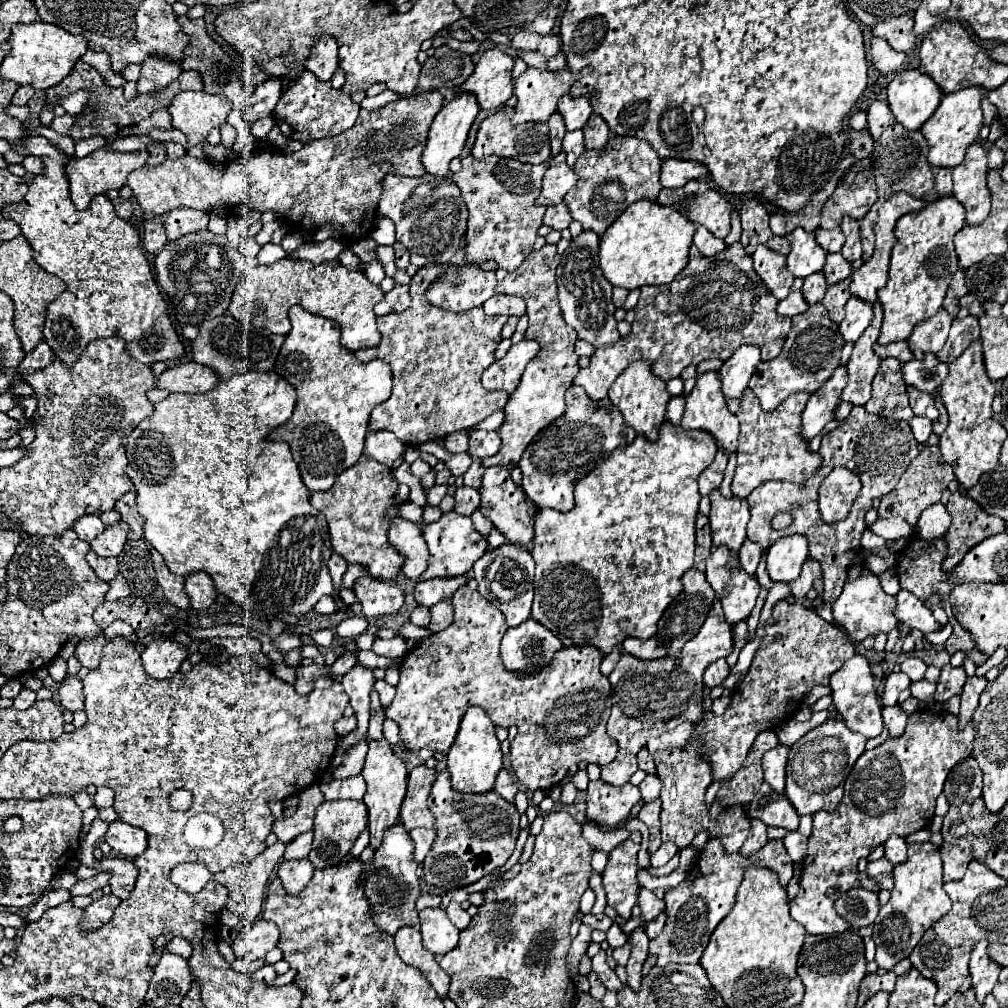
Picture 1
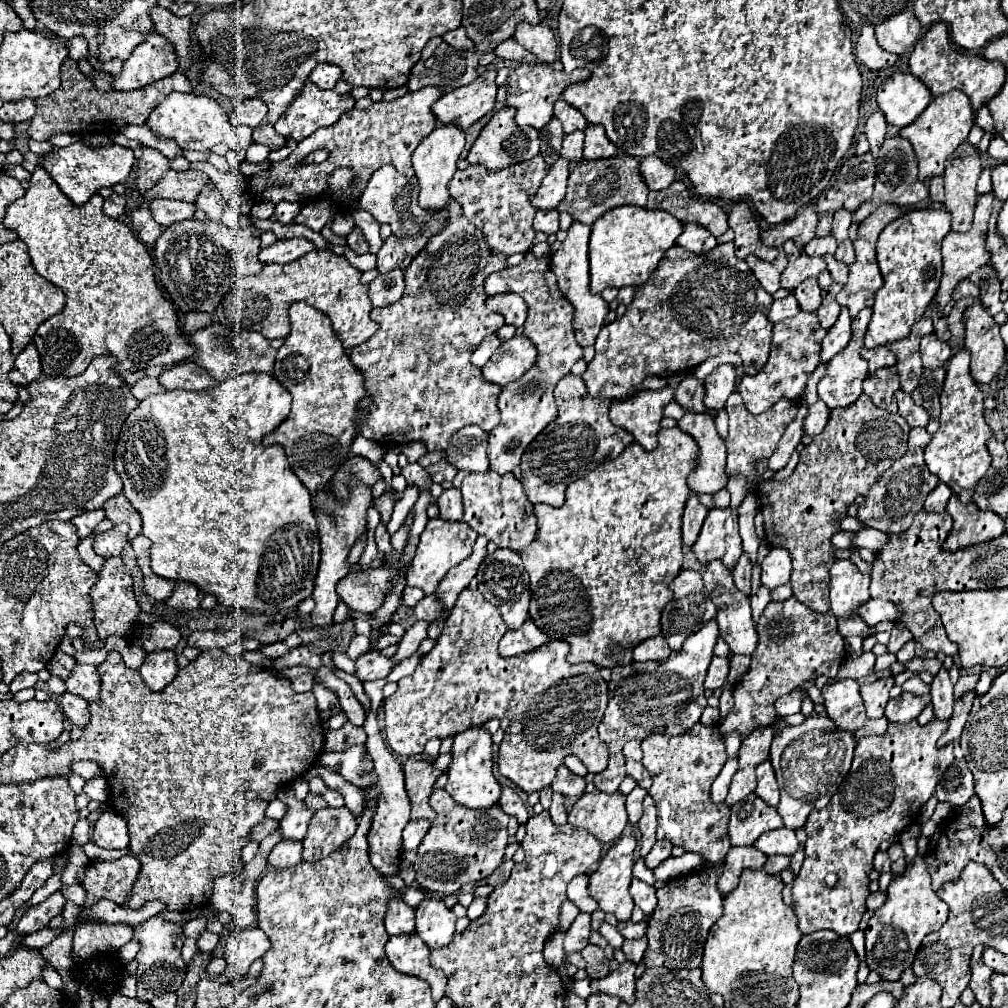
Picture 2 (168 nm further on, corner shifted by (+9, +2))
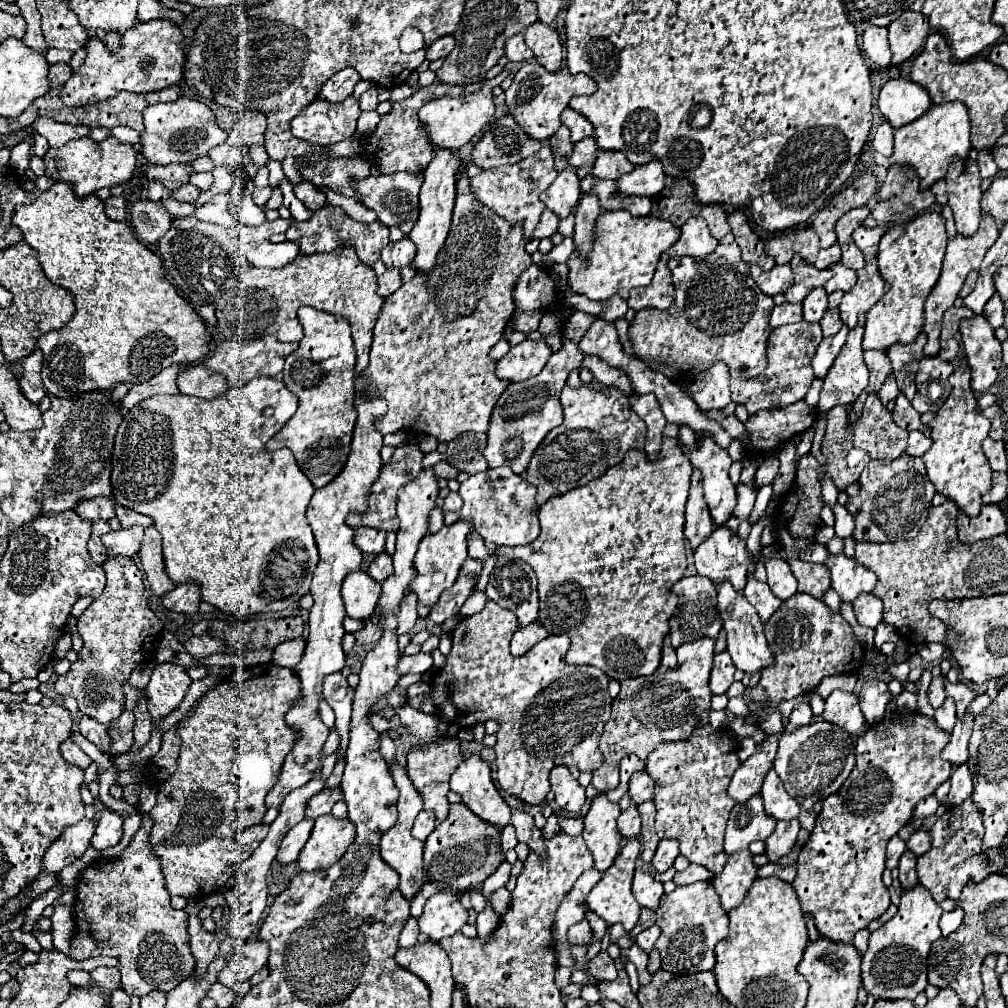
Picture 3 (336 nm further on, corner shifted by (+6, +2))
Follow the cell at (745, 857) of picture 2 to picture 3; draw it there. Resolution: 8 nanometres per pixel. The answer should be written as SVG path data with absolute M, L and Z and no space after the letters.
M737 851L737 855L729 857L721 875L713 877L713 887L721 897L725 913L743 903L755 877L757 877L757 867L753 865L749 851Z

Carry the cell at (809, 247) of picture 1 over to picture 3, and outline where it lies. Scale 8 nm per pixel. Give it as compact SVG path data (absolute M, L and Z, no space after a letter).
M799 255L791 259L791 269L795 273L795 283L785 293L787 303L803 303L803 299L809 295L809 291L813 291L817 287L823 287L833 277L831 269L819 271L815 267L809 267L809 265L803 263L803 259Z

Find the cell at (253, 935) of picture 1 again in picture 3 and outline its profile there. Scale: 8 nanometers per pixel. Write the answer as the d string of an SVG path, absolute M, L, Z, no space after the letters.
M247 941L245 945L238 946L234 950L219 973L219 983L227 987L235 987L241 981L249 981L257 971L261 971L267 963L269 945L261 941Z

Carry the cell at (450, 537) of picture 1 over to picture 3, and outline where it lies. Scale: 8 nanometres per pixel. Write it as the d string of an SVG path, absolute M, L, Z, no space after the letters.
M457 521L453 525L445 525L439 533L435 535L425 535L419 543L419 549L413 557L413 569L415 569L415 579L409 583L407 591L417 595L417 615L419 617L427 617L433 609L433 605L437 603L441 591L449 589L457 575L459 569L467 557L467 535L473 531L471 523L465 521Z

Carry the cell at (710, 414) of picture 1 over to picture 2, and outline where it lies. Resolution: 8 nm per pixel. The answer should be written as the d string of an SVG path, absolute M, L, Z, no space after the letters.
M686 409L684 417L678 421L678 427L692 435L700 447L698 469L690 475L688 483L694 493L716 493L724 489L728 477L724 473L726 465L726 441L718 435L714 417L704 413L694 413Z

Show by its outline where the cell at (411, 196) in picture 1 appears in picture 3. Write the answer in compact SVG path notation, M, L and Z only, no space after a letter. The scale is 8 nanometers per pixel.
M393 173L393 175L369 175L367 179L355 181L353 189L357 193L357 199L367 209L373 209L379 215L379 221L385 227L399 227L405 235L413 229L417 215L419 215L419 189L423 183L421 173Z

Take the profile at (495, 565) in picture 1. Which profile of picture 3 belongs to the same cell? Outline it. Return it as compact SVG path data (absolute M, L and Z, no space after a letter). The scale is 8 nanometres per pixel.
M507 557L497 559L485 593L487 599L513 611L519 619L519 625L529 625L537 619L537 577L531 565L525 561Z

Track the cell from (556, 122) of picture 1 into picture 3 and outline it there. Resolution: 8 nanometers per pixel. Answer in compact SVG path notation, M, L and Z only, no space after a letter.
M561 125L559 131L549 139L549 145L553 149L557 171L563 171L569 165L569 157L573 153L573 143L571 143L571 137L569 137L569 129L565 125Z

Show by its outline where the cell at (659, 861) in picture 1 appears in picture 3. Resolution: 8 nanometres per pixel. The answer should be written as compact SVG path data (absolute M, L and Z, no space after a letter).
M663 839L659 843L659 847L657 847L655 857L653 857L651 863L653 863L653 867L659 873L663 873L663 871L667 871L673 865L673 861L675 861L677 855L679 855L679 843L673 841L673 839Z

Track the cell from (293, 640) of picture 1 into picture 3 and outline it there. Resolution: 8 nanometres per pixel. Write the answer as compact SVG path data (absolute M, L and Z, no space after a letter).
M297 637L297 639L293 639L293 641L287 641L287 643L277 645L275 651L273 651L271 661L273 661L275 665L279 665L279 667L283 665L283 667L293 669L293 667L301 661L303 651L305 651L305 639L303 639L303 637Z

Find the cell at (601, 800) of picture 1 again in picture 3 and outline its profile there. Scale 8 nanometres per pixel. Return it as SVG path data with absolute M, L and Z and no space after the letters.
M599 795L593 799L591 809L583 819L583 839L593 855L593 867L601 873L613 865L623 843L621 835L617 835L619 813L621 809L617 803L609 801L605 795Z

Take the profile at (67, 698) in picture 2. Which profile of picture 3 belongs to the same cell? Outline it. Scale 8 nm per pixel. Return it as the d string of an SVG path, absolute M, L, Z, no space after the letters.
M83 715L81 721L79 721L79 733L81 733L87 741L95 743L103 755L113 757L113 755L109 753L109 751L111 751L111 749L109 749L109 747L111 747L111 741L109 741L109 733L107 733L107 727L105 727L105 725L101 725L101 723L97 723L95 719L89 719L87 715Z

